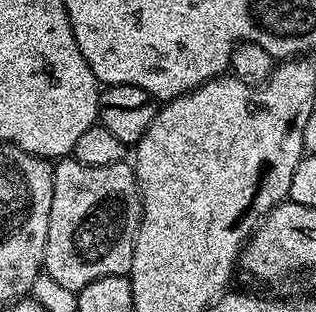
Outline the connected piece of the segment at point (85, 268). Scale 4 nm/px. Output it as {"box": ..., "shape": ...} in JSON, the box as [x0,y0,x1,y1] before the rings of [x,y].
{"box":[43,158,141,292],"shape":[[[62,158],[53,164],[51,218],[47,226],[43,272],[68,292],[80,292],[83,286],[95,282],[95,278],[129,275],[137,228],[141,225],[141,194],[134,169],[127,165],[122,162],[111,166],[87,166],[72,158]]]}

